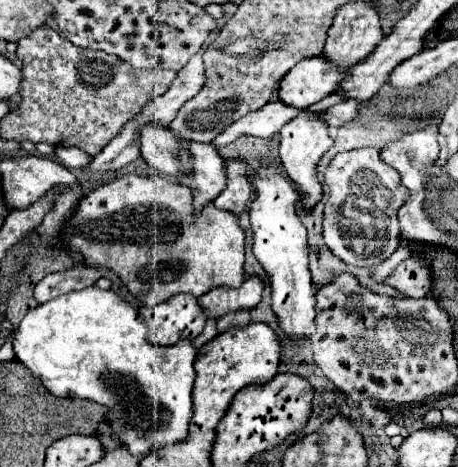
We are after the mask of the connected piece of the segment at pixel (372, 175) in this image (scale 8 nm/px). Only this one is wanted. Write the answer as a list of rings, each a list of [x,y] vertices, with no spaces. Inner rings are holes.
[[[374,147],[338,153],[324,171],[330,197],[324,205],[322,237],[328,249],[348,265],[372,267],[390,257],[400,245],[398,209],[404,203],[396,169],[380,159]]]

